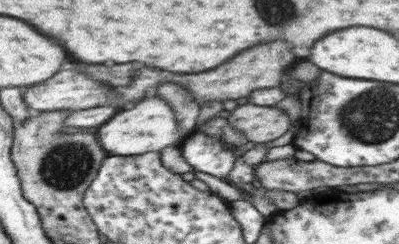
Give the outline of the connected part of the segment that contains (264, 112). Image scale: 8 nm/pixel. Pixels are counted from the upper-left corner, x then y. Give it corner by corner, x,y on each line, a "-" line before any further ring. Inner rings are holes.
241,102
230,112
229,121
244,132
249,145
253,142
271,142
289,130
289,116
275,105
257,106
251,102

